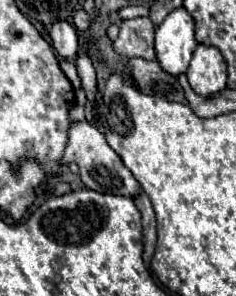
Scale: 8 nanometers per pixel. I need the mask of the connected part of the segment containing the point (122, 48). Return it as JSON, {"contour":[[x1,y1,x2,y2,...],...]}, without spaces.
{"contour":[[134,18,134,20,122,20,120,22,120,34,114,42,114,50,120,56,126,58,144,58,144,60,154,60,156,52,154,52,154,24,150,22,150,18]]}

